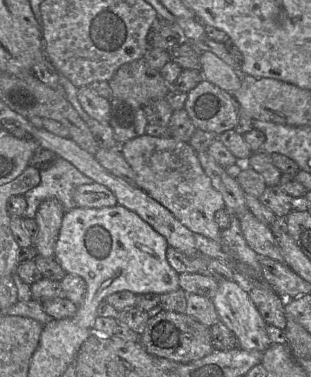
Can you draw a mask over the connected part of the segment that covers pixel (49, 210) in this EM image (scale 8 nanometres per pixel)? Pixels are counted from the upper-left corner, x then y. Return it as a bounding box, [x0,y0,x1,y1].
[34,199,64,257]

